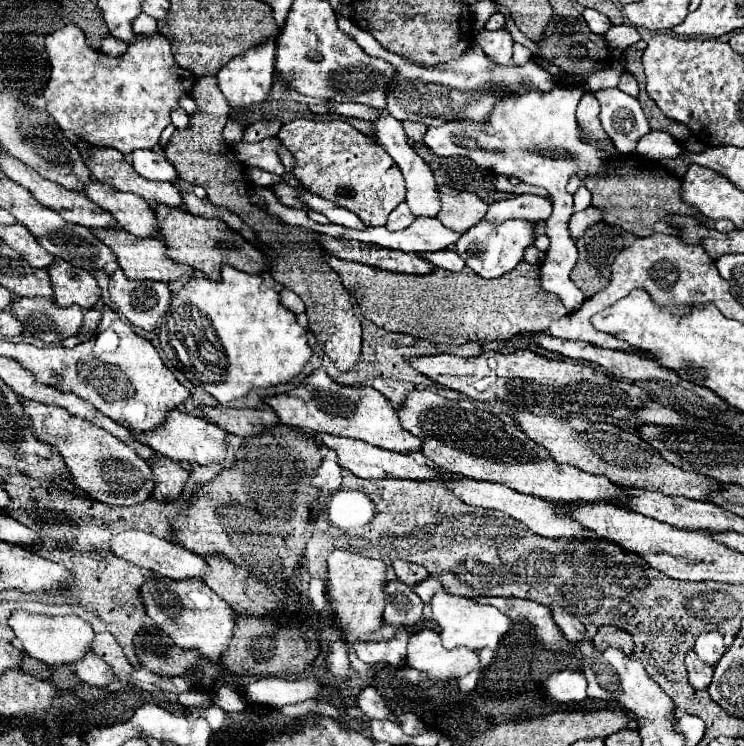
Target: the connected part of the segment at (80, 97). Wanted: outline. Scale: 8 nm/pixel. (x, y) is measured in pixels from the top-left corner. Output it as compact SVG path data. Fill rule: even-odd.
M67 23L67 27L53 31L43 43L47 43L47 59L51 65L47 91L43 91L43 97L47 99L47 111L55 123L93 145L113 147L123 155L129 155L135 149L153 149L159 143L161 131L169 125L169 113L179 105L177 97L191 93L195 83L195 75L191 75L191 71L183 71L175 63L171 45L161 34L129 45L127 53L121 57L109 57L93 49L87 43L87 35L83 35L75 23Z

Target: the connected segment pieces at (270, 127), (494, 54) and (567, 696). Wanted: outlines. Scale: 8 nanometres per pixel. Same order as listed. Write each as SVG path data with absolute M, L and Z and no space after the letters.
M269 119L269 121L257 121L257 123L251 123L243 135L243 141L247 143L257 143L257 141L263 141L267 137L275 137L281 129L281 121L277 119Z
M497 29L497 31L479 31L475 41L481 45L481 49L485 51L485 55L499 63L499 65L511 65L511 55L513 55L513 39L505 29Z
M571 669L555 671L545 681L547 695L559 703L571 703L571 701L579 703L579 691L585 689L587 689L587 681L579 677L579 671L571 671Z

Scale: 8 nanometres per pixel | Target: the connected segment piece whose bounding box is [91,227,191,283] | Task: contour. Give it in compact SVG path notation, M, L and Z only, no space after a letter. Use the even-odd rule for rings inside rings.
M113 227L113 229L91 229L93 235L105 243L117 257L117 263L119 267L123 269L125 277L127 279L135 279L135 281L145 281L145 279L151 279L151 281L165 281L165 283L171 283L171 281L177 281L185 275L191 275L191 271L187 271L185 265L179 265L171 259L167 259L167 249L163 247L163 241L155 239L155 237L135 237L119 227Z

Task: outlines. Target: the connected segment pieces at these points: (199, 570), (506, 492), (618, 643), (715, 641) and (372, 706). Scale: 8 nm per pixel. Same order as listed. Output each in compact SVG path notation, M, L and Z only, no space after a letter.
M125 531L125 533L115 535L111 539L109 549L119 559L131 561L131 563L135 563L139 567L151 569L151 571L155 571L155 573L159 573L163 577L171 577L171 579L183 579L183 577L201 579L203 571L207 571L207 563L203 563L201 555L191 553L189 549L185 549L181 545L175 545L175 543L167 541L167 539L159 539L159 537L143 533L143 531Z
M443 475L443 481L453 491L453 495L463 499L467 505L501 511L501 513L509 515L511 519L523 523L525 527L529 527L533 533L537 533L541 537L557 539L557 537L585 537L587 535L587 531L583 531L583 527L579 527L579 523L571 523L571 519L559 519L559 515L555 515L555 511L551 511L551 501L545 501L545 499L539 499L533 495L519 495L517 491L511 491L499 483L475 481L475 479L467 479L461 475Z
M611 625L599 627L593 643L599 651L603 647L619 647L619 649L623 649L625 655L633 653L633 637L627 631L619 629L619 627L611 627Z
M703 631L695 641L695 653L699 655L701 661L709 665L715 665L725 649L727 647L723 643L723 633L719 631Z
M365 687L359 695L357 695L357 705L359 709L367 715L367 717L373 717L373 719L389 719L393 721L393 713L387 705L383 705L383 699L379 693L373 691L373 687Z

